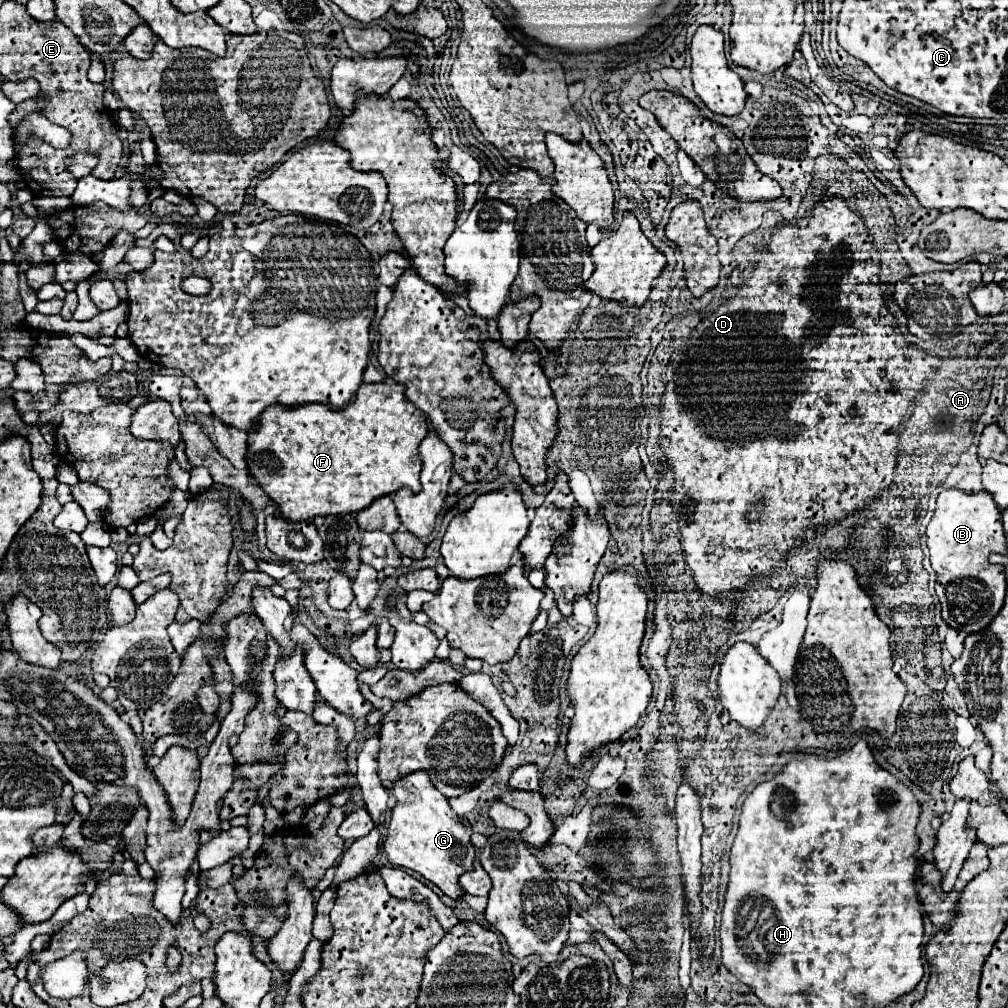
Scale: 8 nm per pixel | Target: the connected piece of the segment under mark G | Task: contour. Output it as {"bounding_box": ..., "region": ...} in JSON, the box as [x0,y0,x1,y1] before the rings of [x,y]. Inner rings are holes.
{"bounding_box":[384,772,474,900],"region":[[[418,772],[418,774],[408,774],[408,778],[400,778],[398,782],[394,782],[394,788],[390,790],[398,804],[394,806],[392,810],[392,820],[390,820],[390,826],[388,826],[388,838],[384,842],[384,852],[388,856],[388,860],[394,864],[394,866],[400,866],[400,868],[408,868],[408,870],[414,870],[418,874],[422,874],[424,878],[428,878],[432,884],[436,884],[448,898],[452,900],[458,900],[464,890],[460,888],[458,884],[458,878],[472,870],[474,866],[474,846],[470,842],[470,824],[464,822],[460,816],[456,816],[452,810],[450,810],[450,804],[448,800],[434,788],[434,784],[430,782],[430,776]]]}

